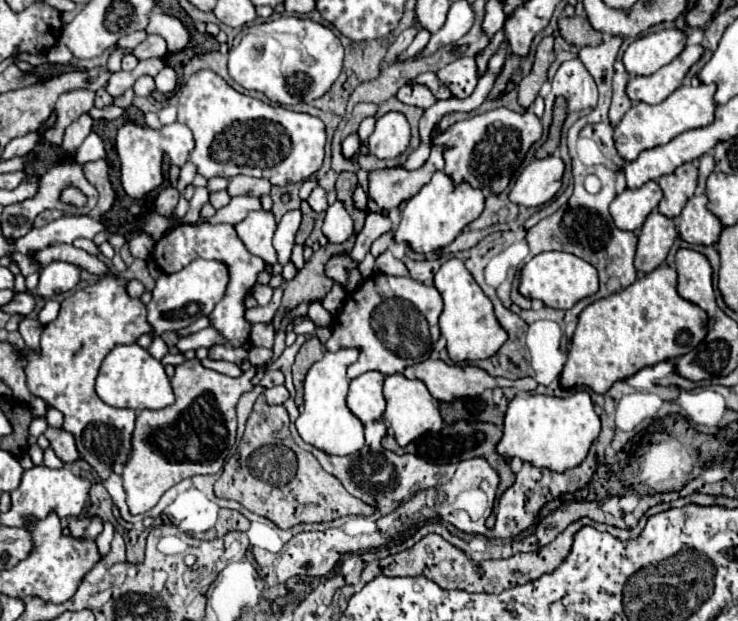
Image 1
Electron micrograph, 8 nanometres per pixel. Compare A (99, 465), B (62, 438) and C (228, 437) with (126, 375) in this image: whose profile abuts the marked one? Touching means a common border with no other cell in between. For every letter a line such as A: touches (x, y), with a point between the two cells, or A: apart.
A: touches (97, 375)
B: apart
C: touches (167, 405)

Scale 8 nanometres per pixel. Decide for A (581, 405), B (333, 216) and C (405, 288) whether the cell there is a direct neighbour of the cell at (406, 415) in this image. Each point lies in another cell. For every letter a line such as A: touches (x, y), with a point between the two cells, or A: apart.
A: apart
B: apart
C: touches (394, 373)

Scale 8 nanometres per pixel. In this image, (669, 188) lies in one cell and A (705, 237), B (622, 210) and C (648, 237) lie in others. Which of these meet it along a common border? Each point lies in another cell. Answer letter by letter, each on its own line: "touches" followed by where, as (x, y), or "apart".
A: touches (684, 206)
B: touches (662, 193)
C: touches (666, 215)

